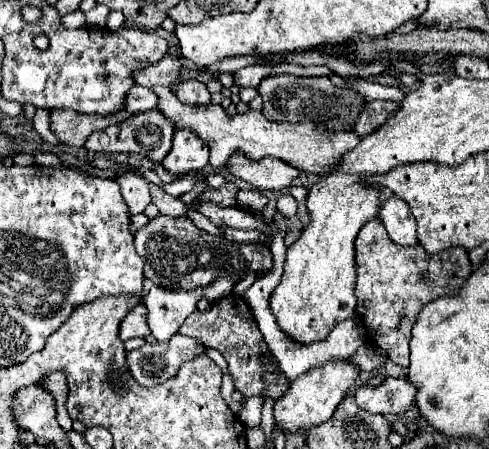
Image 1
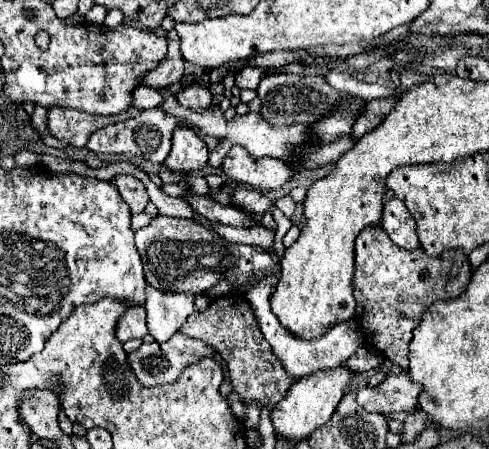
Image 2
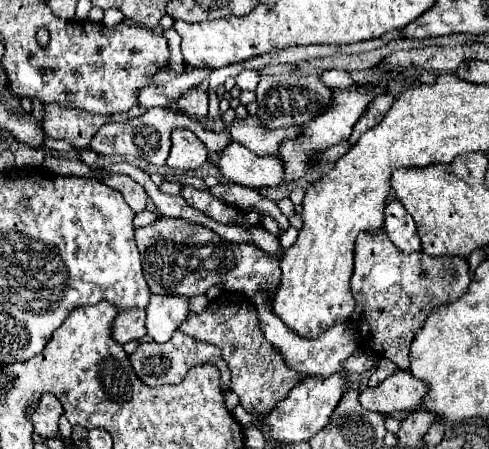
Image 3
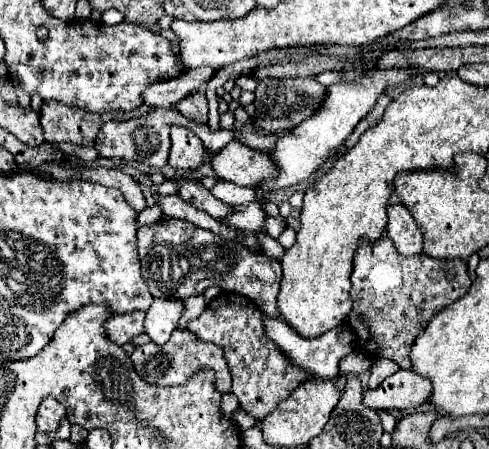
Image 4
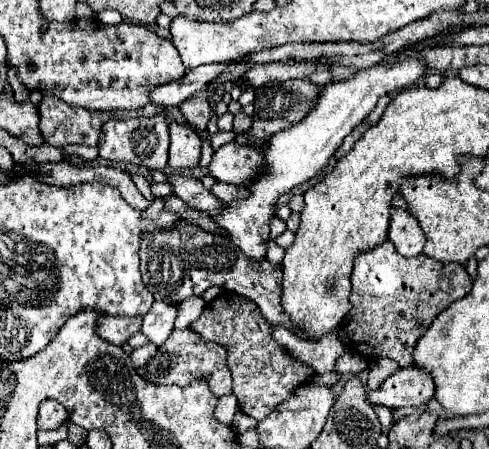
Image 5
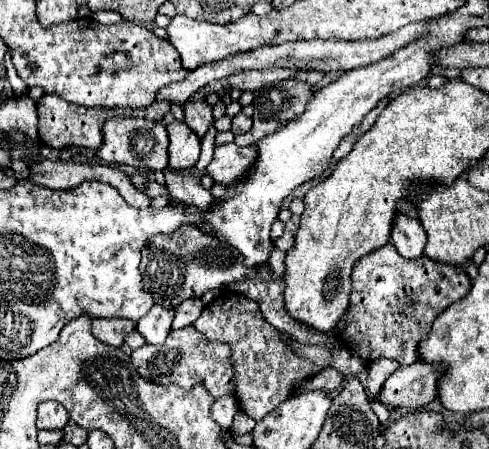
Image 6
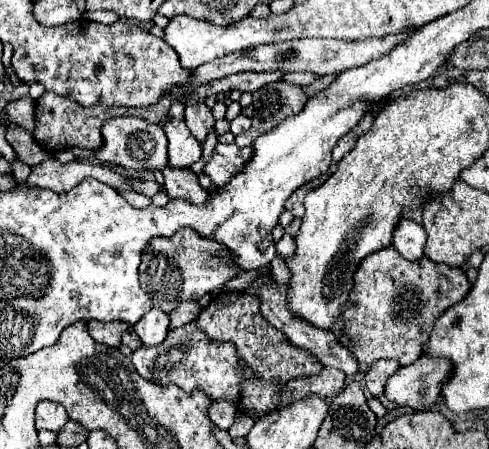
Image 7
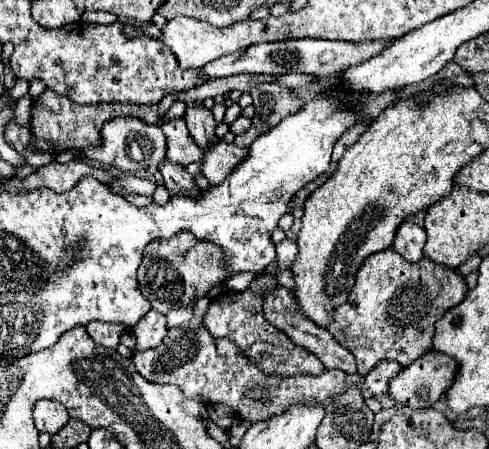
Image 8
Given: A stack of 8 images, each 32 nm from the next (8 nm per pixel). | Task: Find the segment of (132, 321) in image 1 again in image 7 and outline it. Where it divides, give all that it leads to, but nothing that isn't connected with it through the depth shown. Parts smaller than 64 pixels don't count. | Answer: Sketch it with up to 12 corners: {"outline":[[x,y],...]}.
{"outline":[[90,320],[88,330],[96,342],[118,348],[122,334],[132,326],[120,320]]}

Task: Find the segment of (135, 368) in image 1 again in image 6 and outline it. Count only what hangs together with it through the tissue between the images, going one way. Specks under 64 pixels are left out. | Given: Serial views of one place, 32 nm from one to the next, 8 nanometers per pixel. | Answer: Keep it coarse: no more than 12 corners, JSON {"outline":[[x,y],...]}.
{"outline":[[194,326],[132,352],[156,384],[234,394],[228,344]]}

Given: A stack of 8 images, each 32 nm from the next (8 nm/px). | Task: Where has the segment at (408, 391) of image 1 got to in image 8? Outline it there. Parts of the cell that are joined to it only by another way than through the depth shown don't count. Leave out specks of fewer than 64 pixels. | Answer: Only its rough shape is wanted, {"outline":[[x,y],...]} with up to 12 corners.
{"outline":[[420,356],[390,380],[388,396],[424,410],[456,374],[454,358]]}

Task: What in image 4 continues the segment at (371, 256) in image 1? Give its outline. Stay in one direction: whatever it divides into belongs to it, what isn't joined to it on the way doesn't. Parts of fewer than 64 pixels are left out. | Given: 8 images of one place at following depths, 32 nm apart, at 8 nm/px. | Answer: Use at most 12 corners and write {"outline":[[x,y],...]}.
{"outline":[[360,240],[346,322],[410,368],[428,320],[462,298],[464,260]]}

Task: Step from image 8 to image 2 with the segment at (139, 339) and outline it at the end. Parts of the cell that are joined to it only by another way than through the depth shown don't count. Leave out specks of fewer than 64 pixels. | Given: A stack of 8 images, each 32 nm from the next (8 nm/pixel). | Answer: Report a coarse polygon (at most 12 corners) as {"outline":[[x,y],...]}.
{"outline":[[148,288],[148,330],[166,342],[194,312],[196,294]]}

